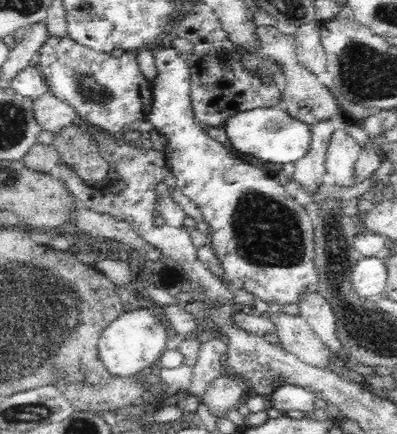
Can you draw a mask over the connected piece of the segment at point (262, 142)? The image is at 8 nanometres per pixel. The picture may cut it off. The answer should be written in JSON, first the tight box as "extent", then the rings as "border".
{"extent":[223,105,311,162],"border":[[[278,105],[239,112],[224,122],[223,127],[236,151],[266,162],[297,162],[311,151],[311,125],[295,119]]]}

